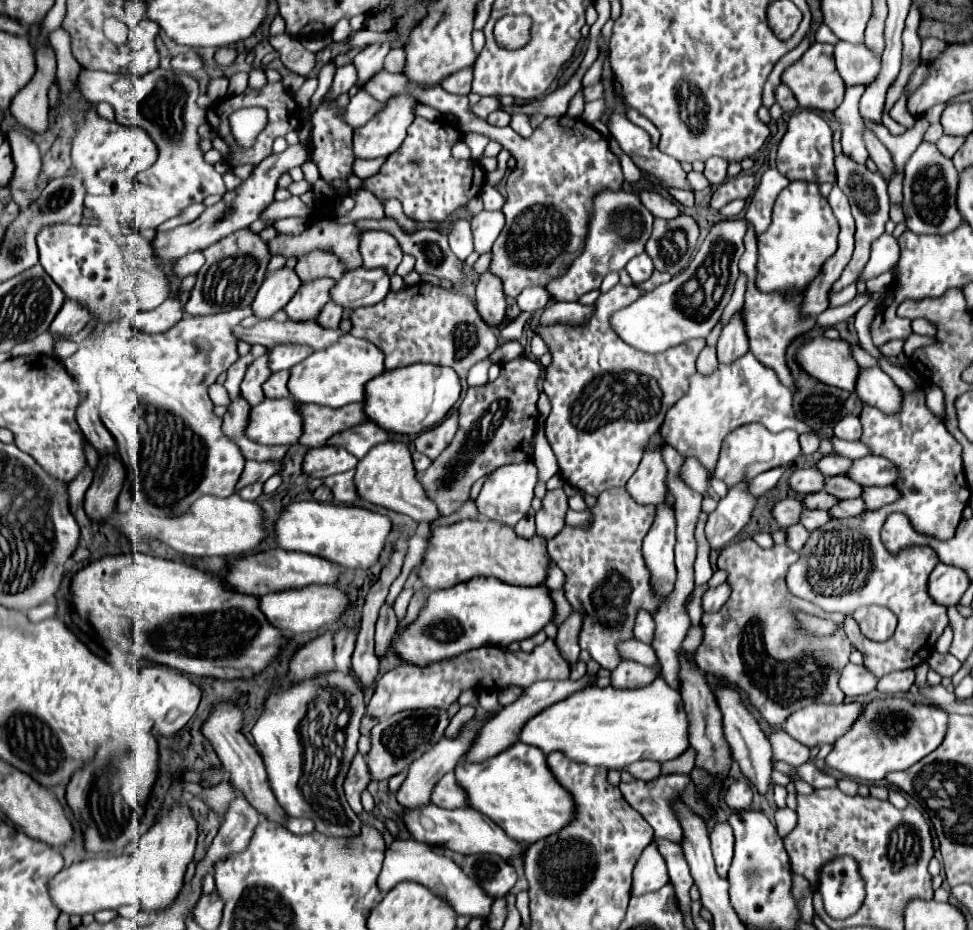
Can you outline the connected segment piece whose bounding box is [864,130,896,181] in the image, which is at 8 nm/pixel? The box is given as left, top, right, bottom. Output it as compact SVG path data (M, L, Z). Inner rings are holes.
M870 130L864 132L864 142L866 142L866 148L868 148L870 158L874 160L874 164L878 166L878 170L885 180L889 181L891 176L894 176L894 172L896 172L892 154L888 152L888 148L886 148L886 146L884 146L884 144L882 144Z

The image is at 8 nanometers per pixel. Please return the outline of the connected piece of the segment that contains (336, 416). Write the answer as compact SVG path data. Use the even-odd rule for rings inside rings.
M296 402L296 404L298 404L298 410L302 412L300 416L304 418L304 434L300 436L300 444L306 448L324 446L332 434L366 422L362 404L348 404L342 408L312 406L302 402Z

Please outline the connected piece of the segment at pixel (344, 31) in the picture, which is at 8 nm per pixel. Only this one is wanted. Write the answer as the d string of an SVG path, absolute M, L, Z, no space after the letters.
M342 18L342 20L338 20L338 22L334 24L334 28L332 28L332 40L334 40L334 42L342 42L350 32L352 32L352 28L350 28L348 20Z

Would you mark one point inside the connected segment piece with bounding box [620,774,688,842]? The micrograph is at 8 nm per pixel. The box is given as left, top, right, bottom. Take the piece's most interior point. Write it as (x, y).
(651, 798)

